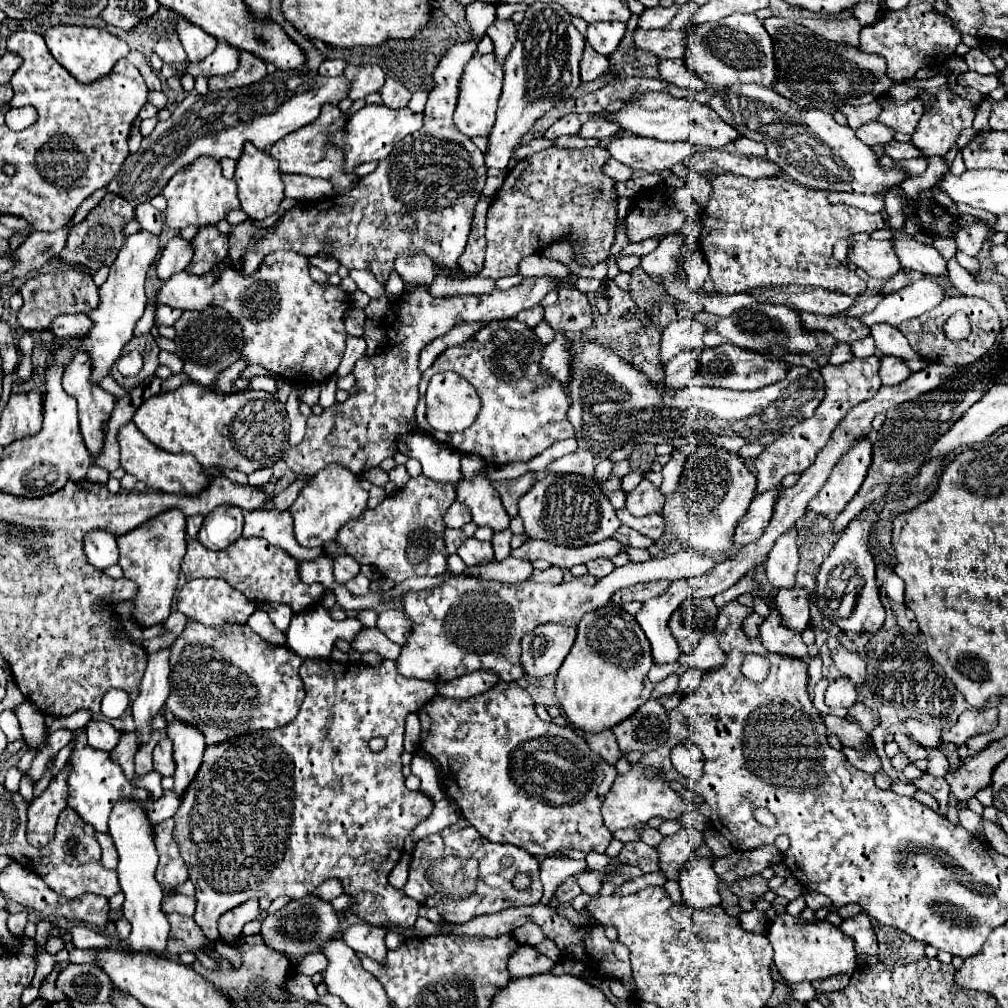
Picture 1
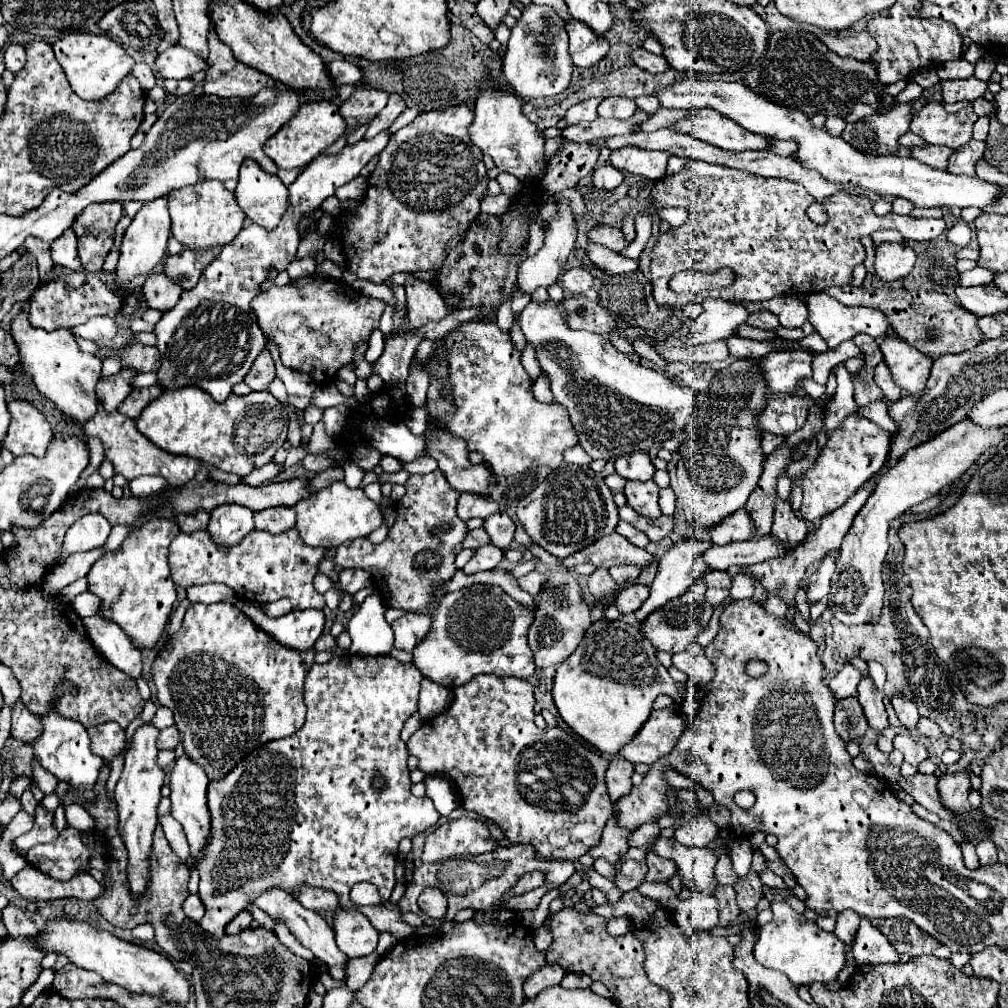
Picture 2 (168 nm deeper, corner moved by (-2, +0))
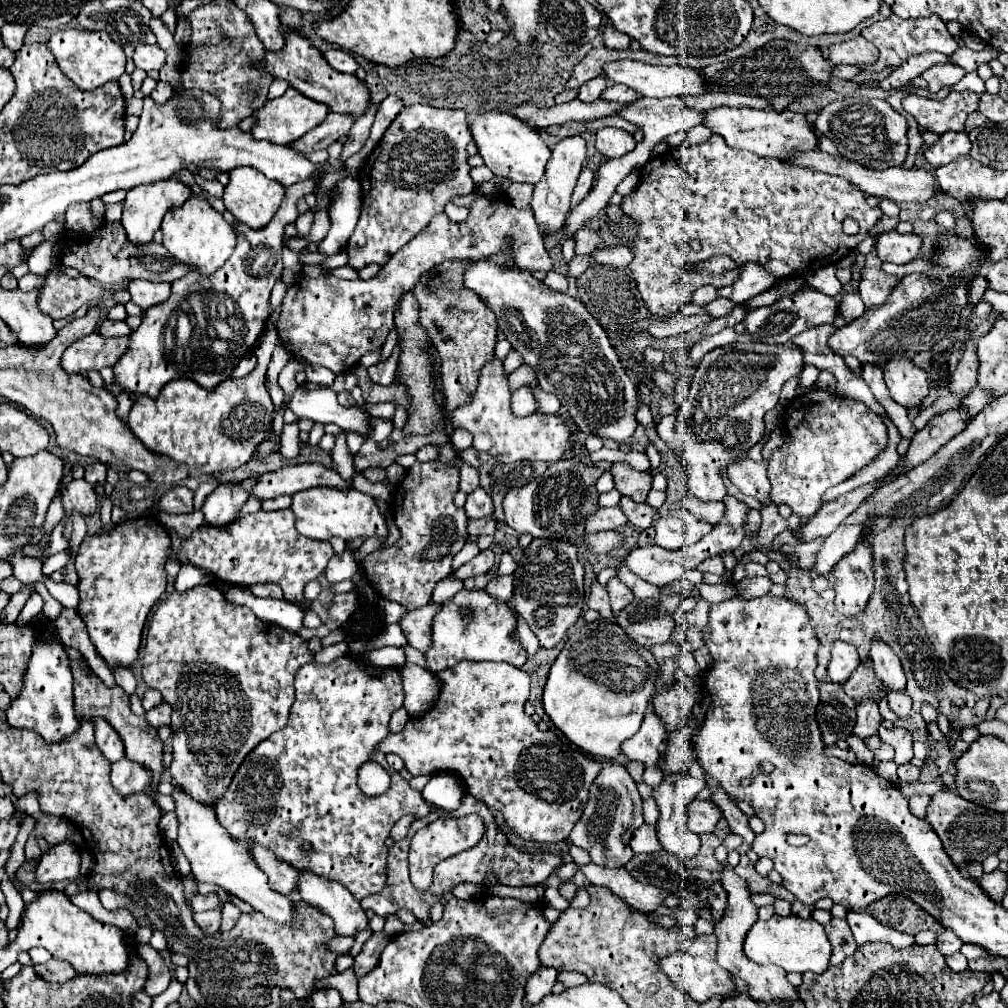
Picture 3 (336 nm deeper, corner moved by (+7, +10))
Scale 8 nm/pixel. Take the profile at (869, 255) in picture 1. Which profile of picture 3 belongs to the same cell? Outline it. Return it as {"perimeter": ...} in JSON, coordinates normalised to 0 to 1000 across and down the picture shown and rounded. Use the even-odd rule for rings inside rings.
{"perimeter":[[[879,229],[869,237],[869,251],[873,259],[883,259],[889,263],[903,261],[913,249],[911,233],[893,233],[891,229]]]}

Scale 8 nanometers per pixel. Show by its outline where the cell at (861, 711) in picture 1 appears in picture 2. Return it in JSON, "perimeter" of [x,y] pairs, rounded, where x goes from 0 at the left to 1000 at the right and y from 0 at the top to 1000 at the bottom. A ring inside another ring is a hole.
{"perimeter":[[[848,691],[828,697],[828,725],[838,737],[852,735],[860,729],[860,723],[862,719],[856,709],[856,701]]]}

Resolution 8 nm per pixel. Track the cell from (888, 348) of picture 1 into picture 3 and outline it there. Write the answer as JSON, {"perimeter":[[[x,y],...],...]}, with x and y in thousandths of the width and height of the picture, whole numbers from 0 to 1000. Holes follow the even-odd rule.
{"perimeter":[[[887,354],[877,362],[877,378],[883,386],[883,392],[893,402],[905,406],[921,394],[923,376],[921,368],[911,364],[905,356]]]}

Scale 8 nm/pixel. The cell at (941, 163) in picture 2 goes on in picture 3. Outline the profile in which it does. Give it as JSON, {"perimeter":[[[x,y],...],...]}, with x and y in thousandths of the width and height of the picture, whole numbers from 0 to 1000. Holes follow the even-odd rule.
{"perimeter":[[[942,130],[942,132],[937,132],[933,134],[933,138],[919,146],[915,150],[915,156],[927,166],[931,168],[933,164],[938,164],[942,160],[946,160],[946,156],[952,156],[952,154],[958,154],[962,150],[962,138],[960,138],[960,132],[958,130]]]}

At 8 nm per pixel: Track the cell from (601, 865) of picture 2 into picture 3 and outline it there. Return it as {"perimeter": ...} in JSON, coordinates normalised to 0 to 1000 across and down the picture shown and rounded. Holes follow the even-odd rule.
{"perimeter":[[[583,856],[577,860],[577,866],[585,876],[603,880],[607,886],[617,890],[623,898],[629,898],[639,906],[649,906],[655,898],[659,898],[659,892],[665,888],[665,884],[661,882],[631,874],[625,866],[621,866],[619,860],[603,862],[597,858]]]}

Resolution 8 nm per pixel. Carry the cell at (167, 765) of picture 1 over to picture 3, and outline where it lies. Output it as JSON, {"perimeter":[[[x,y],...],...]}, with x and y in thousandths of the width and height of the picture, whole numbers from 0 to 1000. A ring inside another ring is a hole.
{"perimeter":[[[161,697],[157,699],[155,703],[151,703],[149,707],[145,707],[145,713],[147,717],[153,721],[153,723],[159,723],[163,719],[169,719],[169,699]]]}

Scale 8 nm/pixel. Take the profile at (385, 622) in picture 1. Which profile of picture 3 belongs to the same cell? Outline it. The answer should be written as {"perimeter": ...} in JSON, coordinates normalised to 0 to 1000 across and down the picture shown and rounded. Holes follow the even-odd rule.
{"perimeter":[[[429,596],[421,602],[401,608],[395,620],[399,622],[399,628],[405,634],[405,640],[409,640],[415,646],[423,646],[423,640],[427,640],[427,616],[431,608],[435,608],[435,600]]]}

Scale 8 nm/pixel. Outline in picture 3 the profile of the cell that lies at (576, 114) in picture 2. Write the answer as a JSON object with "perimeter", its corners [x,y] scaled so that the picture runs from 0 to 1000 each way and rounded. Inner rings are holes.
{"perimeter":[[[591,76],[591,78],[585,78],[585,80],[581,80],[575,88],[573,88],[573,94],[571,94],[571,98],[573,100],[577,100],[577,102],[587,102],[587,100],[591,100],[593,96],[595,96],[595,92],[597,92],[597,88],[601,88],[601,78],[597,78],[597,76]]]}

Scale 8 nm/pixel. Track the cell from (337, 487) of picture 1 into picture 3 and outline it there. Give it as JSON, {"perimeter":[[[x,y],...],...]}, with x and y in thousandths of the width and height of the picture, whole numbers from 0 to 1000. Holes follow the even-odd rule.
{"perimeter":[[[312,483],[290,491],[290,503],[294,511],[294,525],[308,535],[327,535],[327,533],[339,533],[341,537],[353,535],[353,533],[369,533],[369,531],[381,531],[385,529],[383,517],[377,511],[371,495],[351,483],[347,485],[335,485],[335,483]]]}

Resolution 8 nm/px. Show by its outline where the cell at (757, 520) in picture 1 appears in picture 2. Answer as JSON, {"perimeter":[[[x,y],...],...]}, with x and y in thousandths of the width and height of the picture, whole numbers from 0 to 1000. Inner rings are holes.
{"perimeter":[[[733,505],[729,509],[721,511],[721,515],[717,515],[717,519],[703,523],[703,531],[705,531],[707,541],[723,541],[729,537],[745,535],[747,527],[749,527],[747,517],[739,505]]]}

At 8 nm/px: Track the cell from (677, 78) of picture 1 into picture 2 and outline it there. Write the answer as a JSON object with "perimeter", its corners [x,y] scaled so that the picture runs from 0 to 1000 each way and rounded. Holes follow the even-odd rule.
{"perimeter":[[[630,49],[630,51],[626,51],[626,61],[628,61],[630,64],[634,64],[636,68],[644,70],[644,72],[658,72],[658,70],[664,68],[662,61],[660,61],[656,55],[648,55],[648,53],[640,51],[640,49]]]}

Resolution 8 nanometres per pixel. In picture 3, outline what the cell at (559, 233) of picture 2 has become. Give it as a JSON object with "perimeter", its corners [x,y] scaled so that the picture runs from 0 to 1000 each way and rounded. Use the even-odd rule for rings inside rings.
{"perimeter":[[[577,136],[556,138],[552,142],[552,146],[548,148],[548,156],[542,164],[542,172],[536,178],[536,182],[530,186],[530,195],[528,195],[528,209],[532,213],[532,221],[538,229],[538,233],[558,229],[562,215],[565,211],[565,195],[567,195],[567,189],[569,189],[569,184],[575,174],[579,158],[581,158],[581,142]]]}

